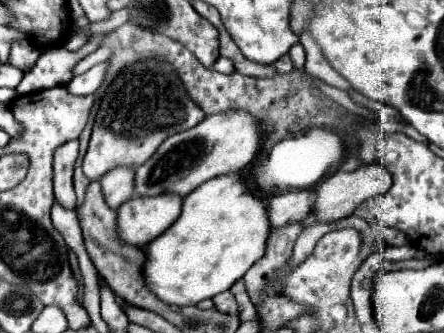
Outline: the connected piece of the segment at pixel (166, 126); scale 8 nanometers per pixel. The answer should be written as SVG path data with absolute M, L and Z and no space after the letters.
M145 58L125 66L107 86L91 132L91 142L83 158L83 172L89 180L97 180L115 166L141 166L159 144L171 134L193 128L205 118L203 110L191 102L179 74L165 58Z

